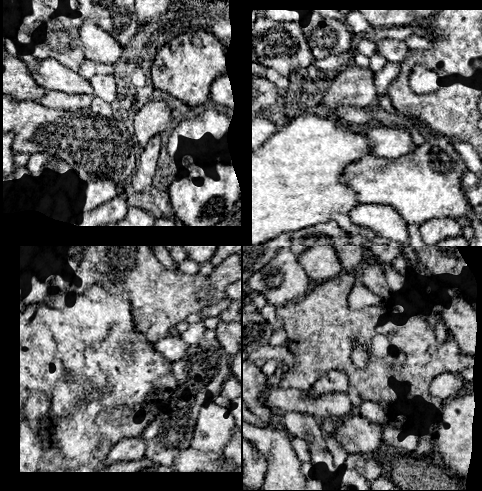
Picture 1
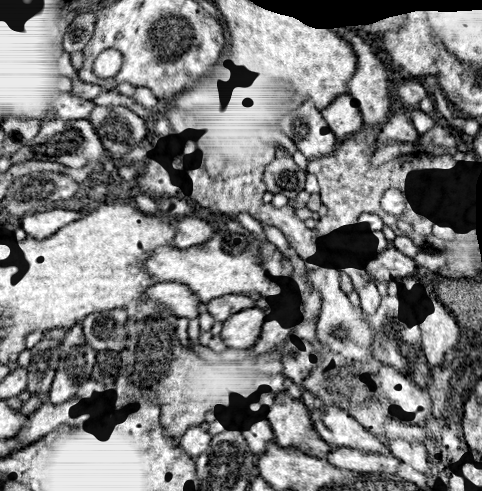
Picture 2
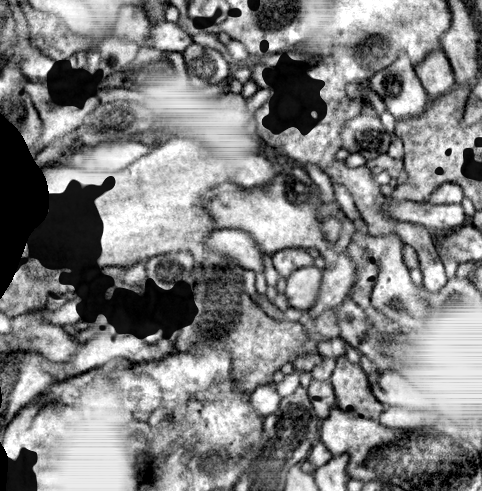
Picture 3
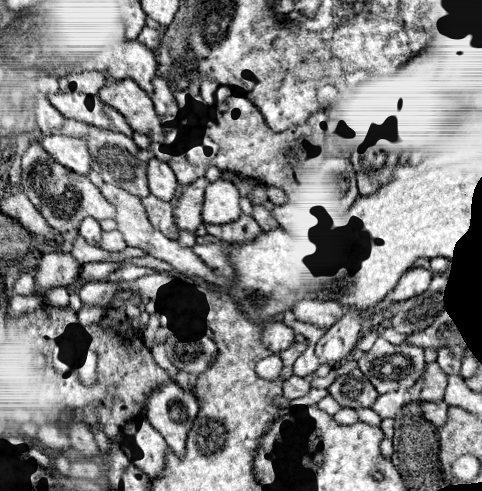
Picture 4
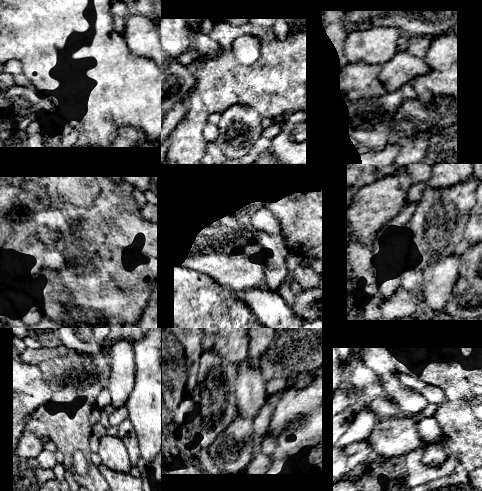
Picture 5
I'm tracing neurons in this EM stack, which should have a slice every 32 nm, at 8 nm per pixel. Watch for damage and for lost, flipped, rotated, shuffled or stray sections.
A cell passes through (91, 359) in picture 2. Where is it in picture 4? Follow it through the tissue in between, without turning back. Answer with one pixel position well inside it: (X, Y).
(374, 157)

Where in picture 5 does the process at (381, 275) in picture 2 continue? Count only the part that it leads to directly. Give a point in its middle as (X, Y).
(394, 435)

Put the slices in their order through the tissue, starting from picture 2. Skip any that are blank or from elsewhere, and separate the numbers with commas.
2, 3, 1, 5, 4

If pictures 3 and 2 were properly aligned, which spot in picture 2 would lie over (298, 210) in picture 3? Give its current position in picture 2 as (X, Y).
(235, 259)

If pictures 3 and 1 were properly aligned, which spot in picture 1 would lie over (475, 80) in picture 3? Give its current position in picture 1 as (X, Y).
(361, 271)

